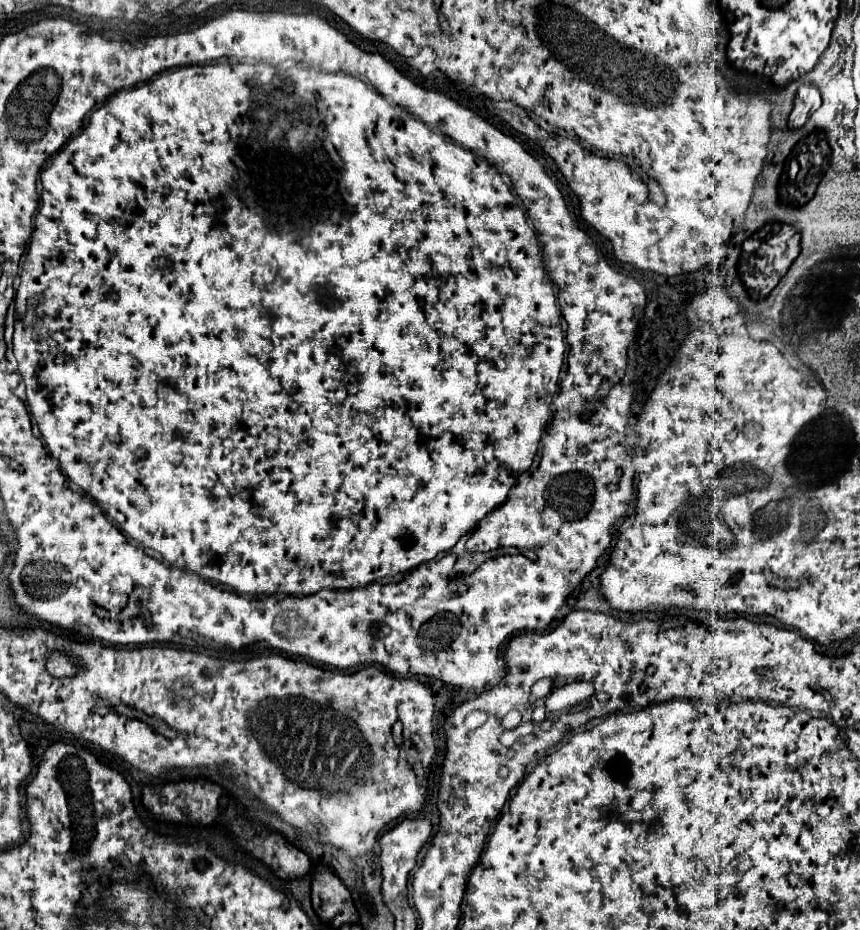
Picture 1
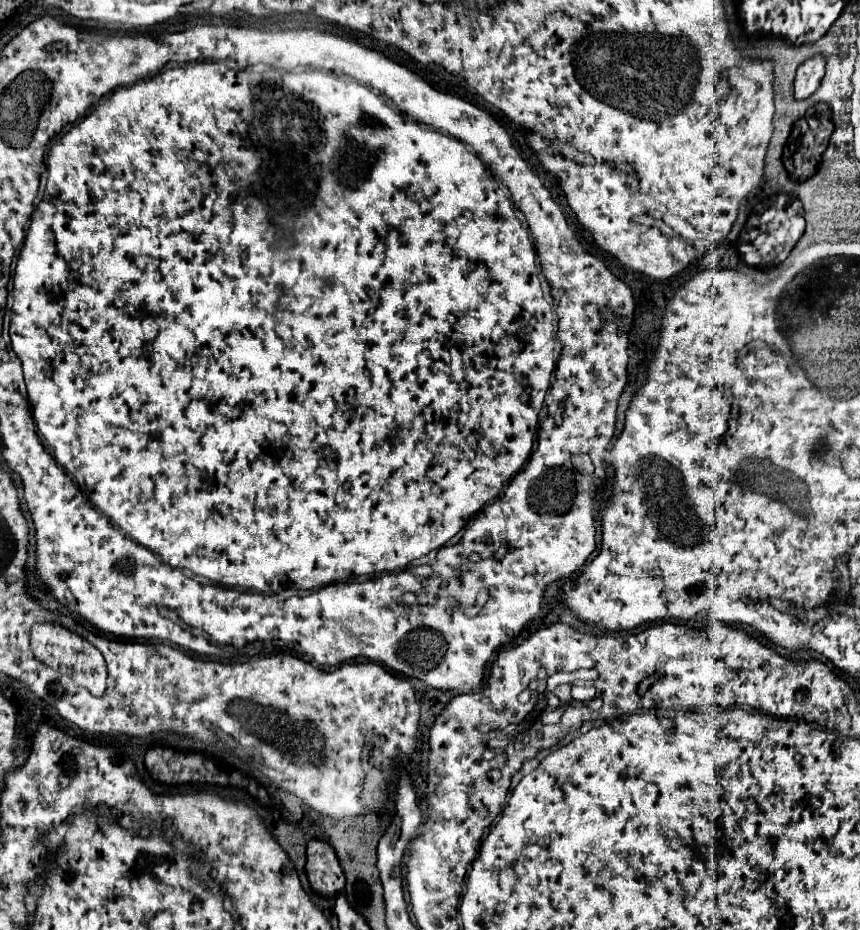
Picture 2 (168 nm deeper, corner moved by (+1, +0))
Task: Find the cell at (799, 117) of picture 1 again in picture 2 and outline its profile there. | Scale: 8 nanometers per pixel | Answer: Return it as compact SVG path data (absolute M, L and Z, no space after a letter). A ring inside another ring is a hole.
M814 54L812 58L800 64L796 72L796 80L794 80L794 90L798 100L804 100L812 92L816 92L816 88L820 86L824 78L824 66L826 66L826 60L822 54Z

